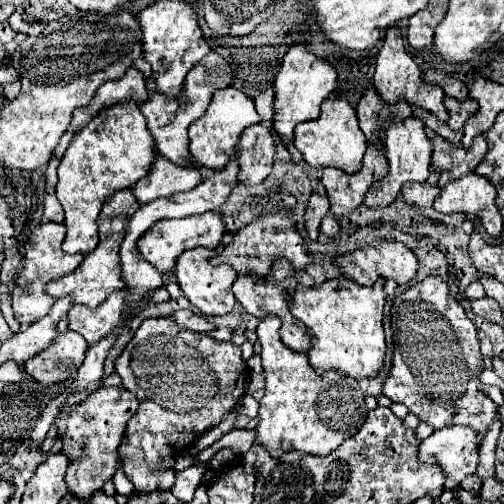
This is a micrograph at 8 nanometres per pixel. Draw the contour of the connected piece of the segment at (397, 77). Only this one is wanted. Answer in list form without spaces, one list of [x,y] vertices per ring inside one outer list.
[[[391,26],[385,34],[383,48],[377,54],[377,64],[375,64],[375,76],[373,76],[373,86],[377,88],[379,96],[385,102],[397,102],[399,98],[405,98],[409,104],[417,104],[429,112],[433,112],[441,122],[447,122],[447,108],[443,106],[443,88],[437,84],[427,84],[423,80],[421,68],[415,64],[411,54],[407,54],[401,30],[397,26]]]

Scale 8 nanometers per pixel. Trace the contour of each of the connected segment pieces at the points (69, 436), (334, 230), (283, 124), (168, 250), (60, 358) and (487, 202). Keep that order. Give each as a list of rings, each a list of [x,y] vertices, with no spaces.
[[[101,386],[91,392],[83,402],[71,406],[67,416],[67,430],[61,436],[63,452],[70,460],[65,482],[69,484],[71,492],[81,500],[91,496],[107,480],[113,478],[115,470],[119,468],[117,444],[125,434],[125,424],[135,416],[137,408],[137,396],[133,396],[133,392],[123,386]]]
[[[327,214],[321,222],[321,232],[327,234],[327,236],[337,236],[339,234],[339,220],[333,216],[333,214]]]
[[[295,42],[289,46],[289,52],[283,56],[281,70],[275,78],[275,116],[273,116],[273,130],[277,134],[287,136],[293,140],[293,130],[299,122],[313,120],[319,116],[321,102],[337,88],[337,70],[335,66],[319,56],[309,52],[309,44]]]
[[[203,212],[203,214],[187,216],[187,218],[159,220],[157,224],[153,224],[153,228],[149,228],[137,240],[137,246],[143,252],[145,260],[149,260],[161,272],[169,272],[175,266],[175,260],[181,252],[185,252],[189,248],[197,248],[197,246],[217,250],[221,246],[223,236],[225,236],[225,222],[221,220],[221,212]]]
[[[67,330],[59,334],[49,348],[29,358],[23,364],[23,368],[39,384],[51,386],[69,380],[77,372],[81,360],[85,358],[85,350],[87,350],[87,342],[79,336],[79,332]]]
[[[443,172],[439,178],[441,194],[437,196],[433,208],[437,212],[465,212],[469,218],[479,216],[483,228],[491,236],[499,236],[503,232],[503,216],[495,204],[495,184],[479,176],[477,172],[469,172],[461,178],[449,178],[449,172]]]

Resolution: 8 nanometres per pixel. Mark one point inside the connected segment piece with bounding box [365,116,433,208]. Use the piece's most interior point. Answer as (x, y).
(409, 150)

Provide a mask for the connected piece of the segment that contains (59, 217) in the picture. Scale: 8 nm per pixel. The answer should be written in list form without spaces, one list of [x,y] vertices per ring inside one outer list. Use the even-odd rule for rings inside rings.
[[[53,194],[45,196],[45,216],[53,222],[63,222],[63,208],[61,204],[55,200]]]

